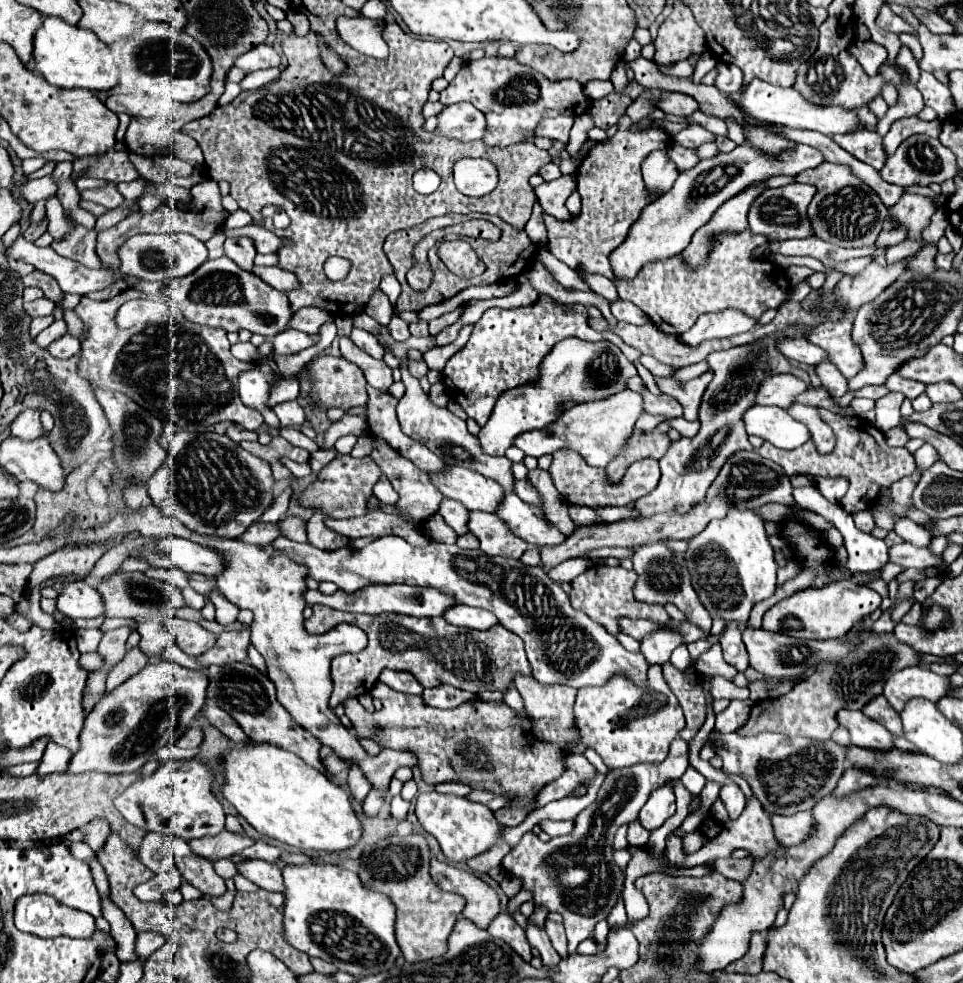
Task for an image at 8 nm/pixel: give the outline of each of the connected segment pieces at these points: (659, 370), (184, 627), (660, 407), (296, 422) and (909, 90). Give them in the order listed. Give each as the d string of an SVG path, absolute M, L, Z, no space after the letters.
M642 356L640 362L642 362L654 376L672 376L672 374L676 372L676 368L672 368L672 366L668 366L668 364L662 364L662 362L658 362L658 360L650 358L650 356Z
M172 618L170 622L166 622L166 630L176 634L178 646L190 656L204 654L206 650L210 650L216 644L216 638L218 638L216 634L204 630L200 624L182 620L182 618Z
M638 376L630 378L626 388L638 392L644 398L644 412L648 412L648 414L666 414L670 418L682 416L682 406L674 398L670 398L670 396L656 396L652 392L648 392L644 384L638 384Z
M296 400L274 406L274 412L276 412L276 416L280 418L282 428L298 428L298 426L302 426L302 424L306 422L304 408L302 408Z
M900 70L902 74L902 84L898 86L898 100L896 100L896 106L890 106L886 116L878 122L878 132L880 136L884 136L892 122L900 120L900 118L910 118L910 116L918 116L920 110L924 108L924 102L922 102L922 94L912 86L908 84L908 76L904 74L904 70Z

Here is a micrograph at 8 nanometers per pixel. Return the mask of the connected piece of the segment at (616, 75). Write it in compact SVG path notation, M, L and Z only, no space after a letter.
M621 60L620 62L618 62L617 67L613 70L610 77L614 85L614 89L617 92L622 91L628 84L628 79L626 78L626 71L623 66L625 66L624 61Z

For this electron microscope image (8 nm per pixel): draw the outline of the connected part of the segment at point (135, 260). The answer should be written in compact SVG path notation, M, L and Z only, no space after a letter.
M158 234L158 236L132 236L118 250L122 266L120 272L124 276L134 276L140 280L170 280L182 278L198 270L204 260L208 260L206 246L192 238L190 234Z

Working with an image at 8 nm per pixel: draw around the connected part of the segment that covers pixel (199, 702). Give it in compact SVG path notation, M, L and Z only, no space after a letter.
M168 660L144 666L136 676L108 692L88 714L80 734L80 750L70 760L70 774L88 770L124 774L140 770L158 748L180 738L200 714L206 700L208 676L182 668Z

